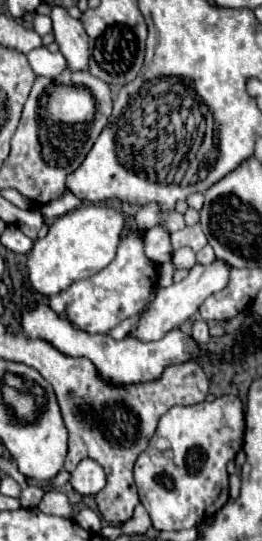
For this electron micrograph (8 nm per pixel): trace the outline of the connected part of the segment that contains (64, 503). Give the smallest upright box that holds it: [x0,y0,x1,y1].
[38,491,74,519]

